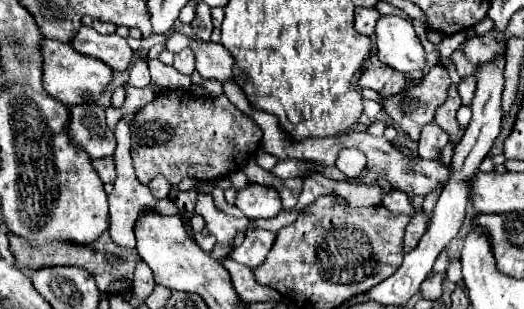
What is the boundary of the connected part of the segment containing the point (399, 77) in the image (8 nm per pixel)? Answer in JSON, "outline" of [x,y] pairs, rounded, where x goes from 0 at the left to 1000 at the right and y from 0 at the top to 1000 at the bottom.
{"outline":[[[710,168],[691,207],[691,246],[687,246],[683,272],[718,291],[725,311],[752,311],[775,278],[775,246],[737,207],[729,207],[721,194],[721,175]]]}

